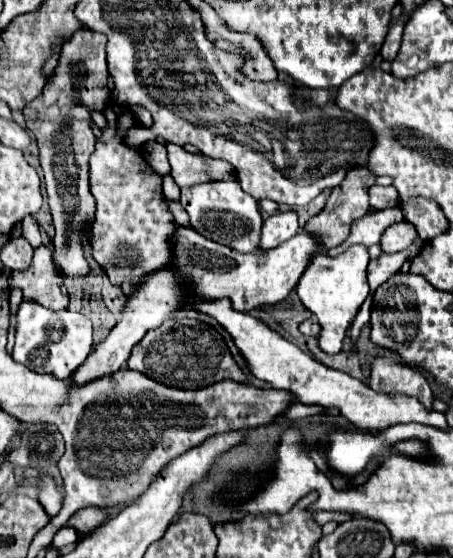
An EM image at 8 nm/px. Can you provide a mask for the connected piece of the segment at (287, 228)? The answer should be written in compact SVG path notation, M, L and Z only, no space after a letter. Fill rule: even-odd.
M278 212L272 214L264 224L262 224L262 232L260 232L260 242L258 248L260 250L270 250L276 248L278 244L290 240L292 236L298 234L298 214L296 212Z

